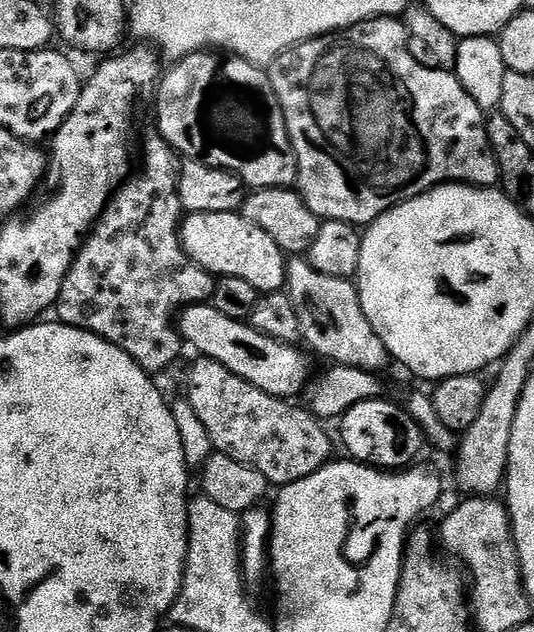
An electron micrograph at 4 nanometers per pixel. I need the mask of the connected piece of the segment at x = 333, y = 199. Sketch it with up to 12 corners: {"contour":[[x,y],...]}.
{"contour":[[397,17],[268,68],[322,221],[501,174]]}

